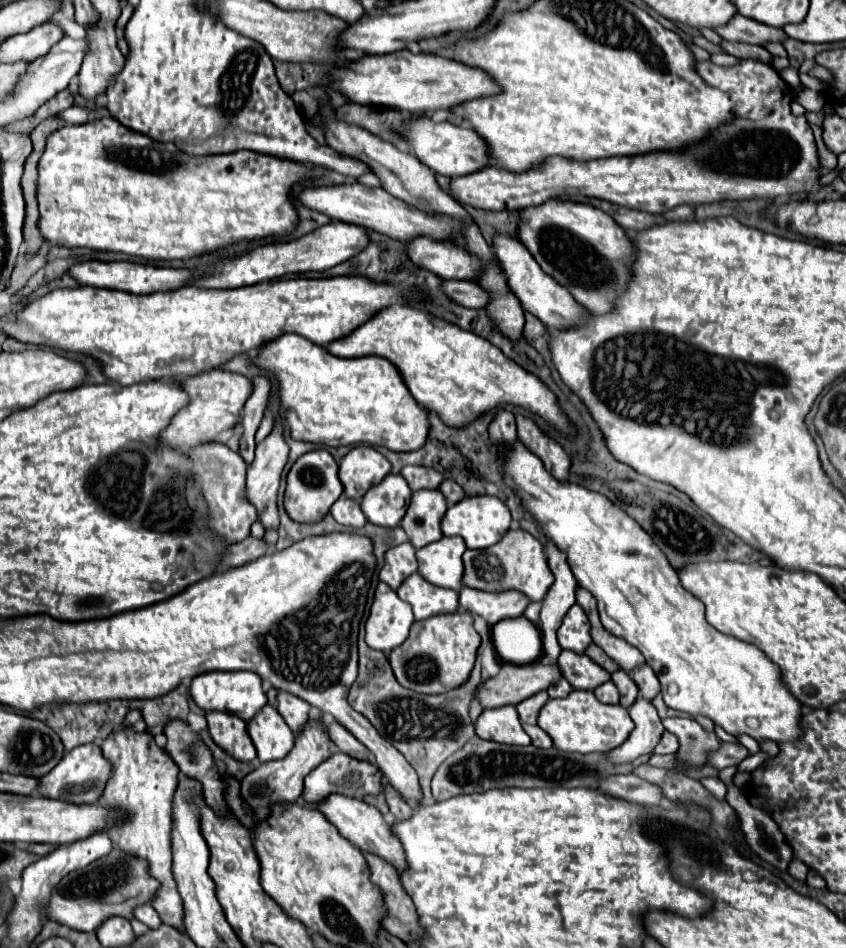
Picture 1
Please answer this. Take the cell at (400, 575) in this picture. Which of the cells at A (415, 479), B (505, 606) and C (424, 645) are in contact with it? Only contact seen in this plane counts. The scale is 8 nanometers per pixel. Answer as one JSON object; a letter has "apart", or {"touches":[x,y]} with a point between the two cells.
{"A":"apart","B":"apart","C":"apart"}

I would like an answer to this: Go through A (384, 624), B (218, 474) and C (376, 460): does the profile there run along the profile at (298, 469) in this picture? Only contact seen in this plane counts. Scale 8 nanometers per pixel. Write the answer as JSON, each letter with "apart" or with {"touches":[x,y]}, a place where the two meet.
{"A":"apart","B":"apart","C":{"touches":[339,478]}}

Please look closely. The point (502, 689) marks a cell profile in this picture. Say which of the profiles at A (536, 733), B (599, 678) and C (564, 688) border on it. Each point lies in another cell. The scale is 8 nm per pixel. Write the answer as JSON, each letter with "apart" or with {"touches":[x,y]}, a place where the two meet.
{"A":"apart","B":{"touches":[560,669]},"C":{"touches":[554,683]}}

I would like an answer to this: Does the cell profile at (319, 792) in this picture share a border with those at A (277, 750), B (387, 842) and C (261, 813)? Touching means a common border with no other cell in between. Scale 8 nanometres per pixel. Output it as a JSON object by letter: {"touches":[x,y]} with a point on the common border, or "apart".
{"A":"apart","B":{"touches":[341,795]},"C":{"touches":[310,771]}}

